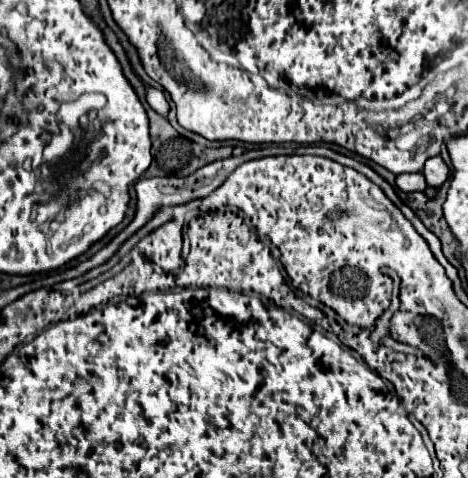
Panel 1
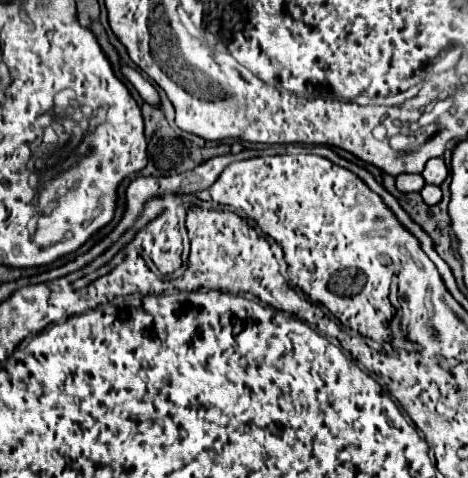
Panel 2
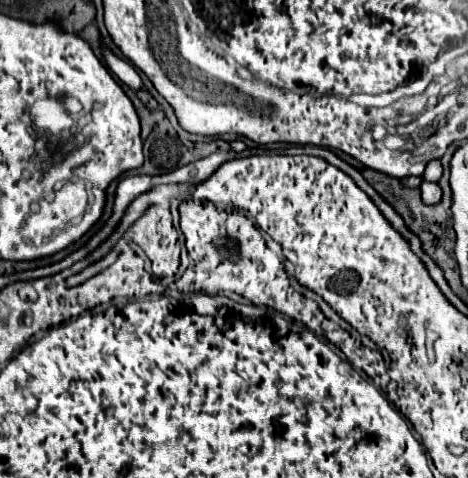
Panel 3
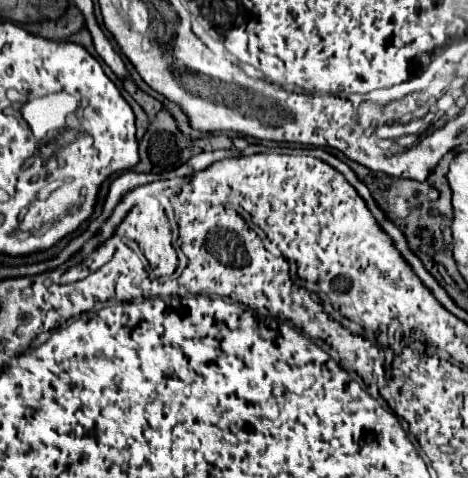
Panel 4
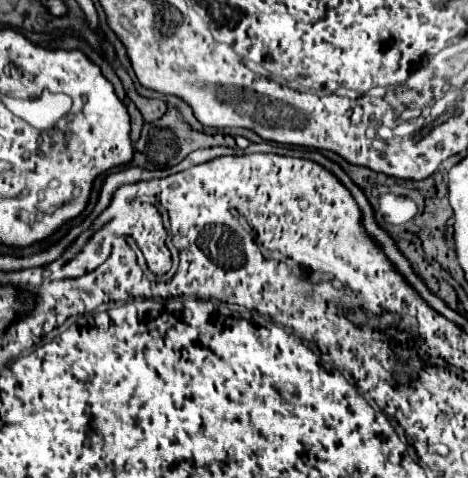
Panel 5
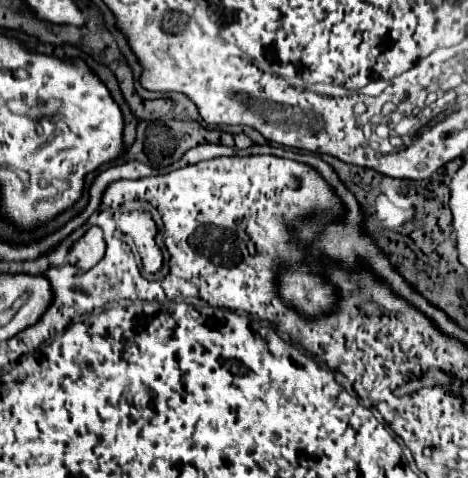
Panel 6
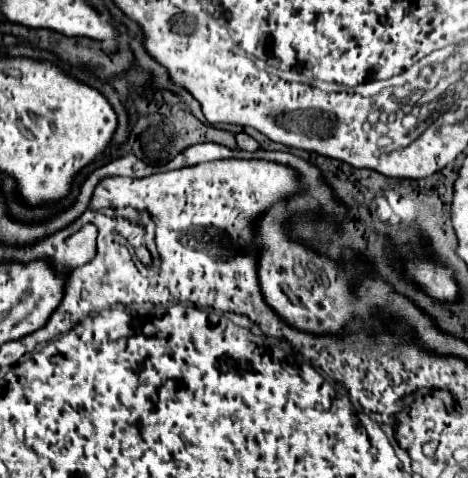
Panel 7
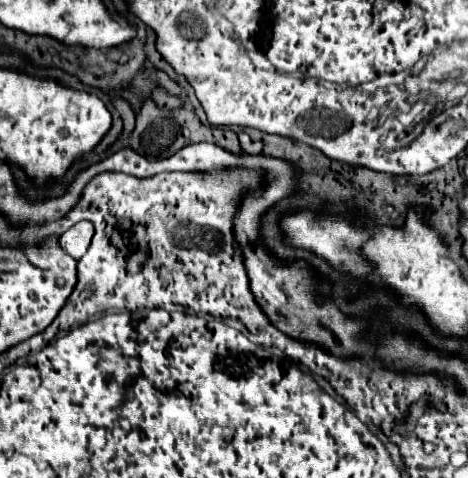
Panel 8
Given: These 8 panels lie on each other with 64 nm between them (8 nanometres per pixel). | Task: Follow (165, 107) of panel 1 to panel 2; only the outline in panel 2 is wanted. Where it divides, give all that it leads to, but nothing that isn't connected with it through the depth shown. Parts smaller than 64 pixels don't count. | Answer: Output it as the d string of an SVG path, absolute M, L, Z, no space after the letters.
M124 66L122 72L124 72L124 76L134 84L134 88L140 92L140 96L142 96L144 102L148 102L150 106L156 106L156 108L160 106L160 94L158 94L158 90L156 90L148 80L144 80L136 70L132 70L132 68L128 68L128 66Z

